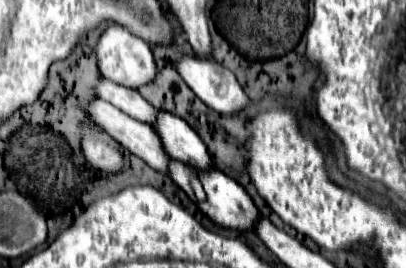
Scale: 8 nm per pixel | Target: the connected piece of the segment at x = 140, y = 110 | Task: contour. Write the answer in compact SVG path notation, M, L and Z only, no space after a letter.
M100 78L98 84L98 96L110 104L114 104L116 108L120 108L122 112L126 112L128 116L144 122L144 124L154 124L158 110L146 102L138 90L126 88L126 86L118 86L106 78Z

